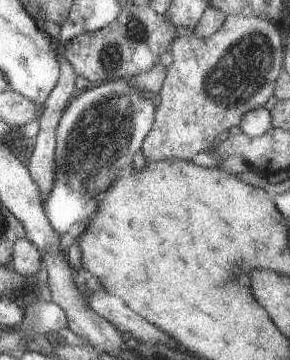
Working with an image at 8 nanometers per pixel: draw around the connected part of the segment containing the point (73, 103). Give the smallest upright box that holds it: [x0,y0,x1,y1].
[42,80,156,237]

